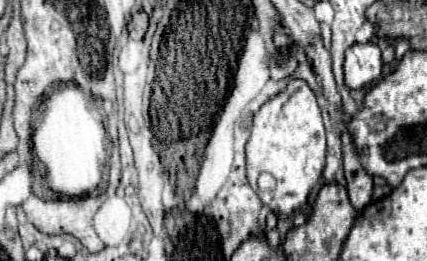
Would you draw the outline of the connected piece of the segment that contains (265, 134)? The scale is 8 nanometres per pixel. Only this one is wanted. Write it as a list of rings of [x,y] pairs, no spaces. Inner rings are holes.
[[[290,79],[284,91],[266,101],[252,121],[250,139],[246,143],[246,169],[248,183],[258,193],[262,203],[272,211],[290,215],[306,203],[310,191],[318,185],[324,169],[326,157],[326,129],[322,123],[320,107],[314,91],[302,79]],[[268,173],[274,183],[270,187],[260,187],[260,175]]]

